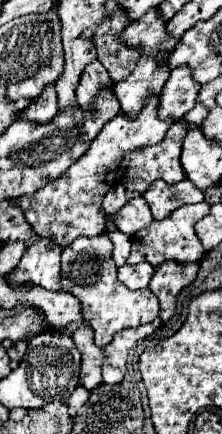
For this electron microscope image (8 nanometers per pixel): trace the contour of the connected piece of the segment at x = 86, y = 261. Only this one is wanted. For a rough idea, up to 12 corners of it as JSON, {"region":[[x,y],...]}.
{"region":[[106,233],[62,251],[62,289],[104,347],[158,317],[158,297],[116,277]]}

